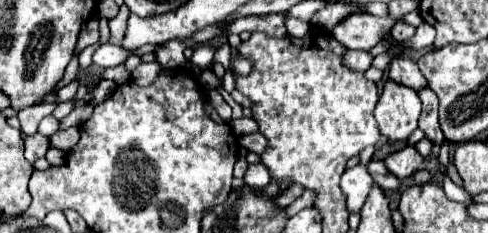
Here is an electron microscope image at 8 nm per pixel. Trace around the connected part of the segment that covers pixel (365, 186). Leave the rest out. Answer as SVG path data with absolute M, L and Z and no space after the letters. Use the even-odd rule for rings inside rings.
M354 166L342 174L340 188L346 196L346 206L352 214L360 214L372 186L374 186L374 180L370 178L366 166Z

